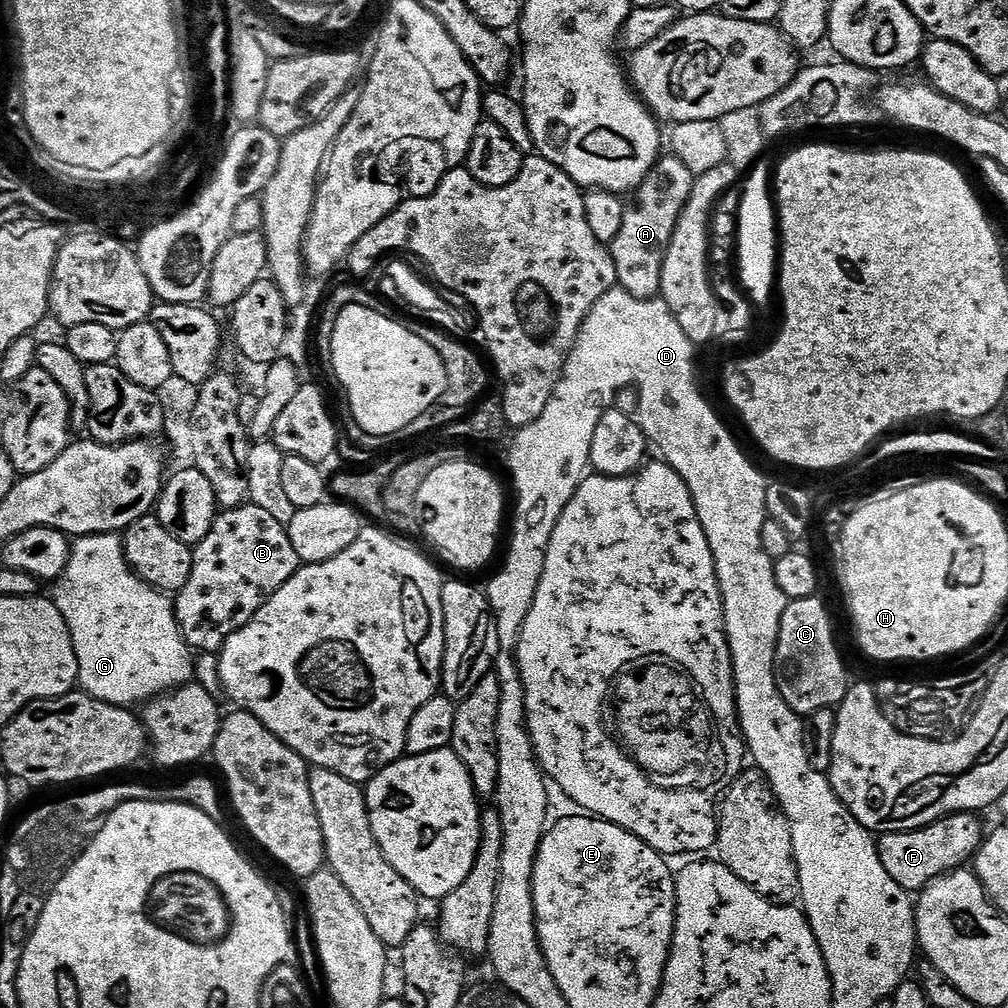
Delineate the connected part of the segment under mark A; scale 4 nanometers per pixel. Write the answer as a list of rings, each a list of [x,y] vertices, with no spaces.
[[[664,154],[625,203],[622,227],[618,238],[614,238],[610,245],[610,251],[617,285],[634,294],[634,298],[655,300],[660,296],[662,262],[666,262],[666,250],[670,250],[670,238],[674,238],[674,226],[678,226],[678,218],[690,198],[690,190],[694,190],[695,181],[696,177],[685,162],[676,155]]]

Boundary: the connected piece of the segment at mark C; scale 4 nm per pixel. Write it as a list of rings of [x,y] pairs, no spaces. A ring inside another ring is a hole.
[[[819,595],[811,596],[810,598],[802,598],[801,600],[789,600],[786,610],[782,614],[782,626],[778,630],[778,646],[776,647],[776,670],[778,682],[778,690],[782,694],[782,698],[786,698],[786,706],[790,706],[790,710],[797,712],[801,718],[807,718],[813,716],[818,710],[823,708],[835,709],[840,703],[844,701],[845,694],[848,693],[850,687],[850,679],[848,680],[848,672],[844,669],[844,660],[840,657],[842,654],[841,649],[838,647],[838,636],[834,631],[834,626],[832,630],[832,620],[828,617],[828,608],[826,605],[820,601],[821,597]]]

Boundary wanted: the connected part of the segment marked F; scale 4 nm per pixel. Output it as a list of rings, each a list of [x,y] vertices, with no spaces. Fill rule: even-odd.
[[[954,812],[918,830],[885,832],[876,841],[876,853],[882,858],[882,866],[886,866],[886,874],[909,894],[916,894],[947,872],[965,867],[975,857],[986,839],[986,828],[980,825],[980,819],[971,812]]]

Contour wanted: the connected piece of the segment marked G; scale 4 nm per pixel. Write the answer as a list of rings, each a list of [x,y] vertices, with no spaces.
[[[107,532],[75,537],[71,546],[66,570],[54,582],[56,589],[50,596],[62,618],[66,618],[66,630],[70,630],[70,642],[74,642],[78,658],[78,684],[82,691],[107,704],[131,709],[136,706],[132,704],[143,706],[154,697],[189,683],[194,676],[194,652],[178,626],[175,603],[165,593],[151,588],[129,566],[123,539],[117,533]]]

